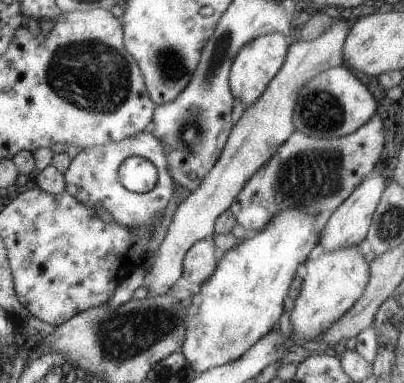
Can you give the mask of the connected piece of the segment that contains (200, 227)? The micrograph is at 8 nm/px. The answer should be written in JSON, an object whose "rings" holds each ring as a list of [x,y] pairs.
{"rings":[[[335,20],[321,35],[309,41],[290,42],[281,67],[267,83],[263,93],[246,107],[243,114],[232,126],[225,145],[197,189],[189,192],[176,207],[166,235],[153,257],[151,269],[146,273],[147,296],[169,292],[169,288],[182,276],[182,261],[185,252],[196,241],[214,235],[215,218],[227,210],[231,201],[245,182],[263,165],[277,148],[293,133],[293,105],[303,84],[312,80],[326,69],[342,65],[342,45],[348,32],[346,20]]]}

